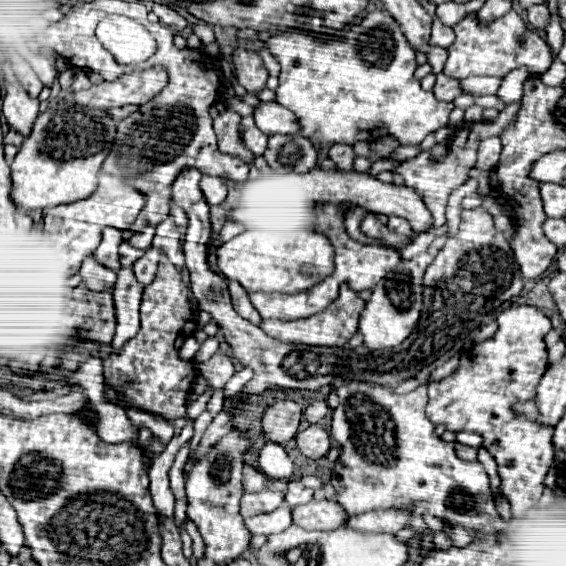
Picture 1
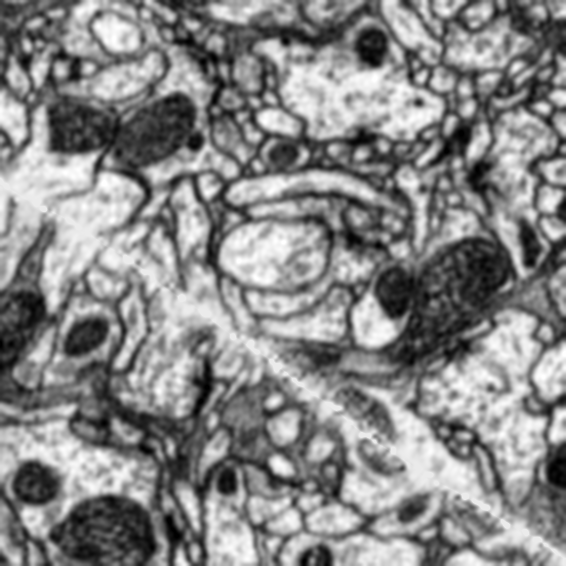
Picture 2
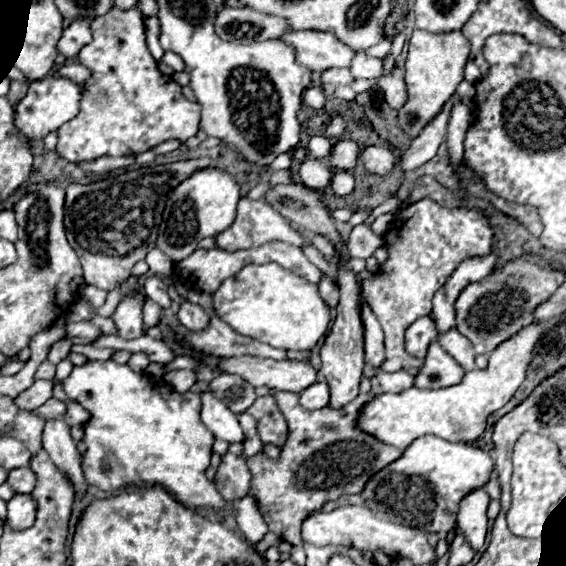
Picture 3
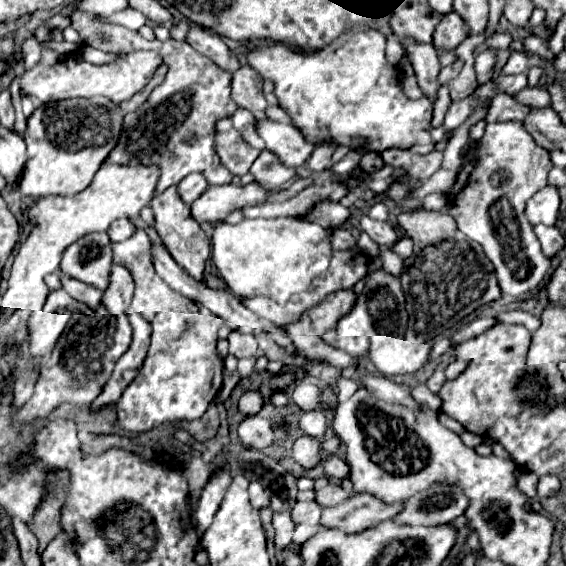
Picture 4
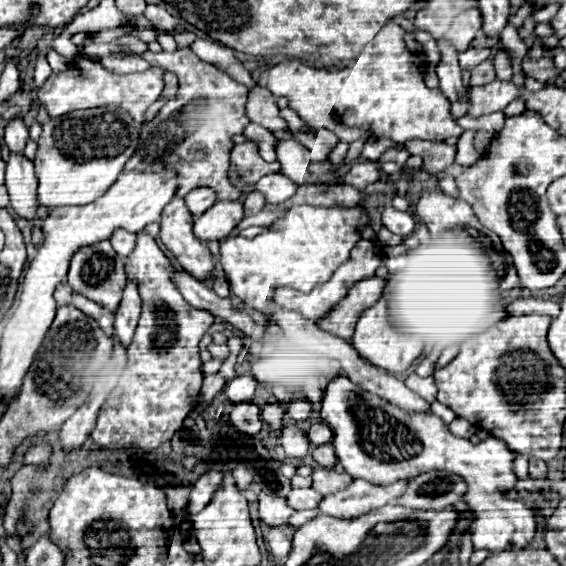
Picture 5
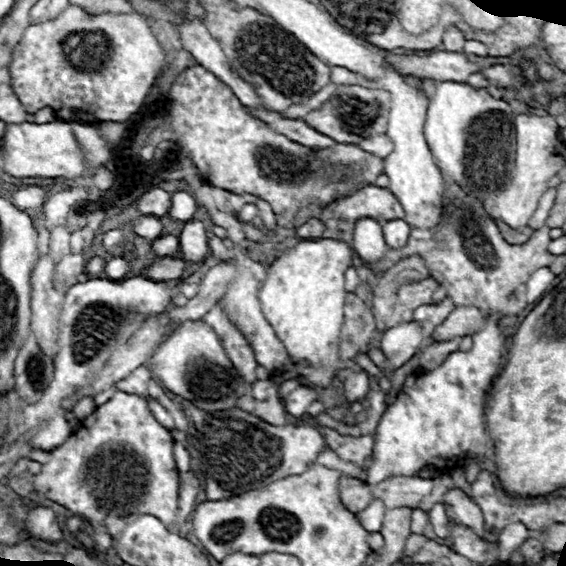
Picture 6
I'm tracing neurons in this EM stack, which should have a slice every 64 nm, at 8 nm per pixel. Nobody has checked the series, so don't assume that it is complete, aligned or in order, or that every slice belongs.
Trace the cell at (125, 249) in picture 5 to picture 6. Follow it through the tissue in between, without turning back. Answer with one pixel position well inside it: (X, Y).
(380, 145)

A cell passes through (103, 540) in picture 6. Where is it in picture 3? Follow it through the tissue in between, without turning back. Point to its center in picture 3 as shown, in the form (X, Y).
(76, 71)

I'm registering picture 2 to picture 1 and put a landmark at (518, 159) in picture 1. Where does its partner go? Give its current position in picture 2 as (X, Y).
(511, 155)

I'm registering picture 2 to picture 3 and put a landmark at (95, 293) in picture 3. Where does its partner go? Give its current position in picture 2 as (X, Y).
(447, 201)

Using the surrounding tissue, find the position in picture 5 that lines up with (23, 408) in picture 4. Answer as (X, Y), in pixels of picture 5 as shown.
(1, 419)

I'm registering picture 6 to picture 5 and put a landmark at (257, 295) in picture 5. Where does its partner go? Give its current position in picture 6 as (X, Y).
(289, 264)

